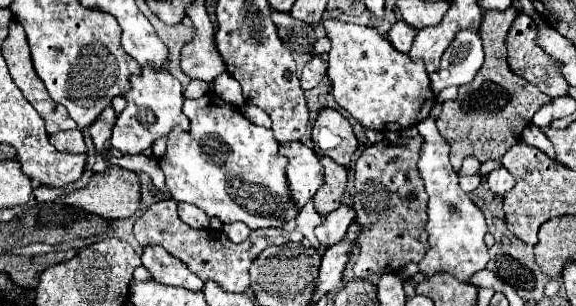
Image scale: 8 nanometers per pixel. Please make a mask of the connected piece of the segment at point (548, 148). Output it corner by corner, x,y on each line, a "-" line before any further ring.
529,124
525,127
522,131
521,141
526,145
544,151
548,157
554,157
554,147
552,147
550,139
544,135
542,129
538,129
534,124

